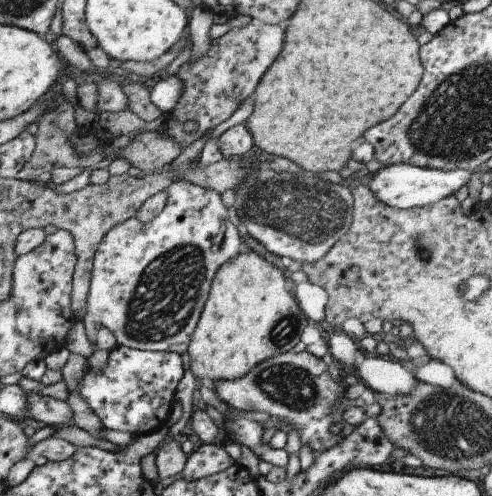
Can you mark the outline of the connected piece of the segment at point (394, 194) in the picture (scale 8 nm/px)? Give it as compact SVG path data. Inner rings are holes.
M400 163L374 172L368 186L382 204L397 209L410 209L440 202L448 194L456 194L464 184L470 184L470 180L472 180L471 170L456 169L446 172L446 170L418 168L408 163Z

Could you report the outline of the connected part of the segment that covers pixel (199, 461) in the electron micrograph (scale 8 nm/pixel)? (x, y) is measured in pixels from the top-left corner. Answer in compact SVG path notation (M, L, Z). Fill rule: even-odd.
M227 442L222 444L204 444L189 457L188 466L179 480L200 480L200 478L211 477L214 474L224 472L237 461L226 452Z

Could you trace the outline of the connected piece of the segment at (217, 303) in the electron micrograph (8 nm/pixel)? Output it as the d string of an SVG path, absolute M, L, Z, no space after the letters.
M252 249L220 268L189 352L192 372L200 385L205 384L210 388L220 380L242 380L258 364L290 352L298 346L302 332L308 326L308 317L300 312L300 301L296 300L296 296L288 290L286 284L288 282L284 270L274 266L270 260L266 260Z

